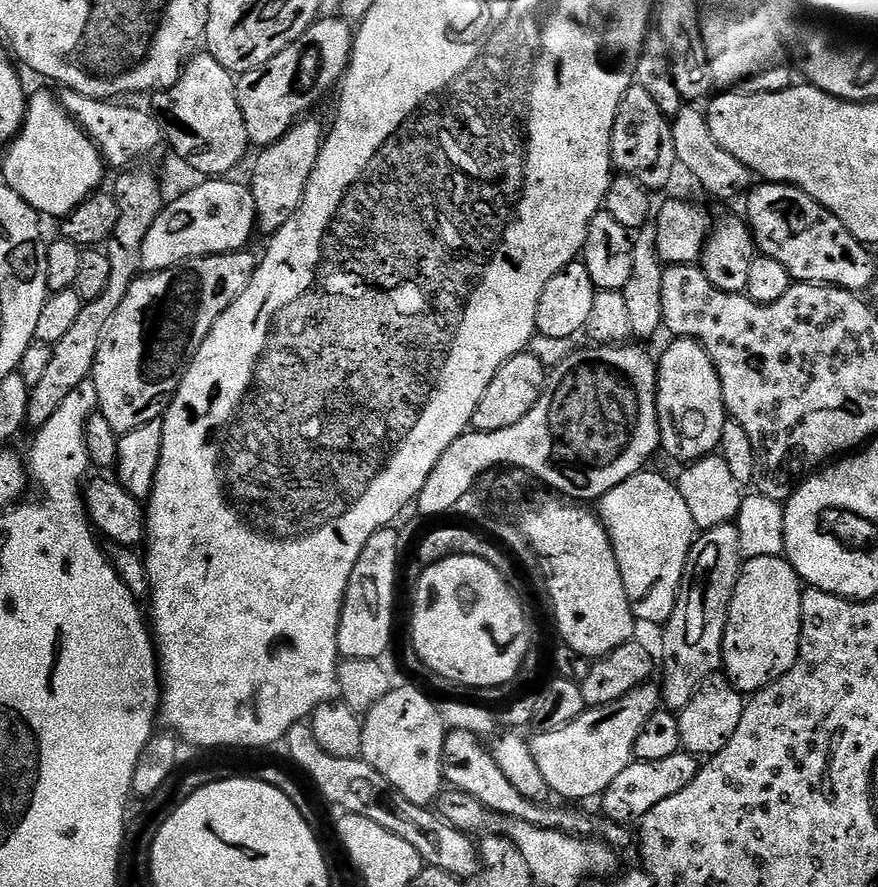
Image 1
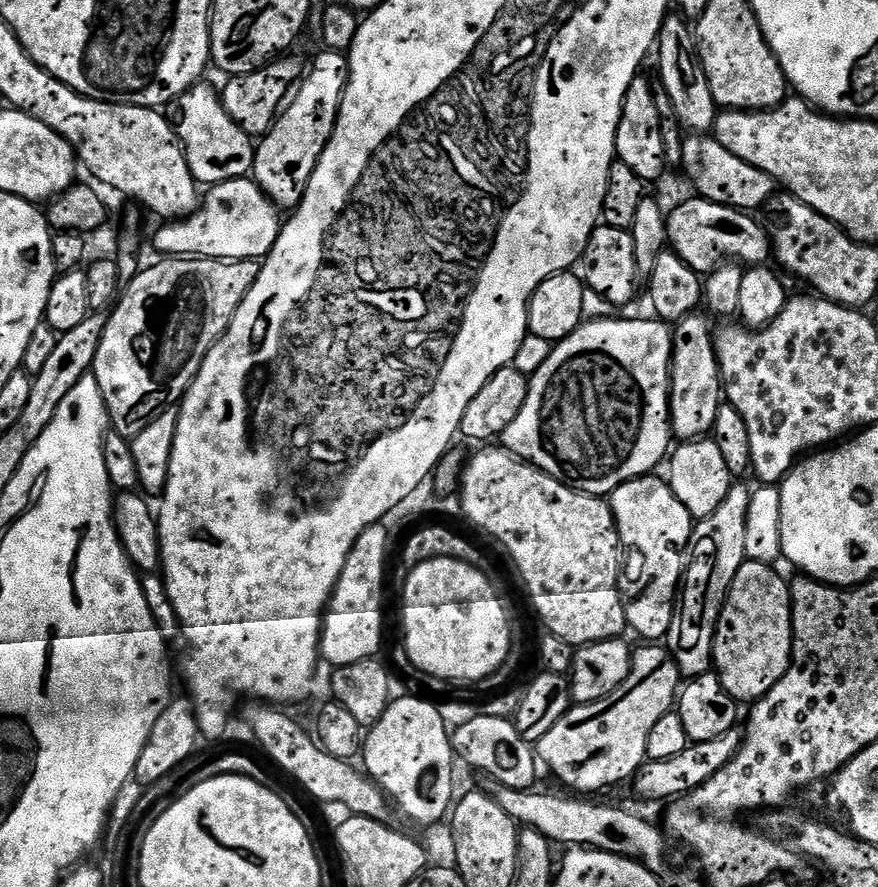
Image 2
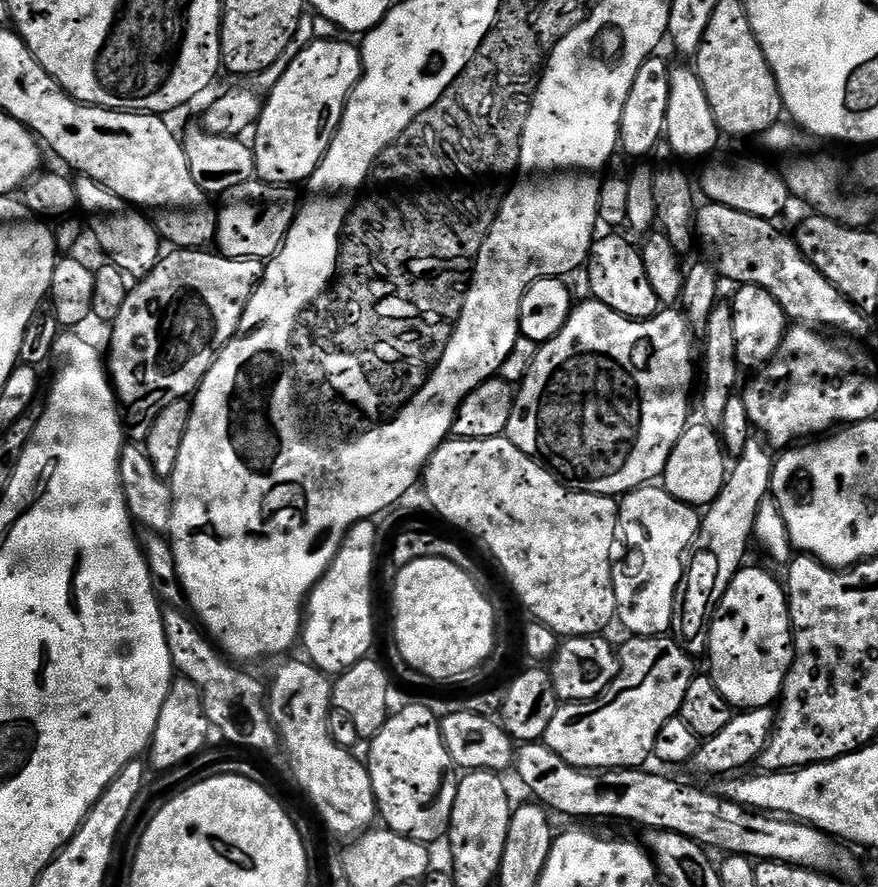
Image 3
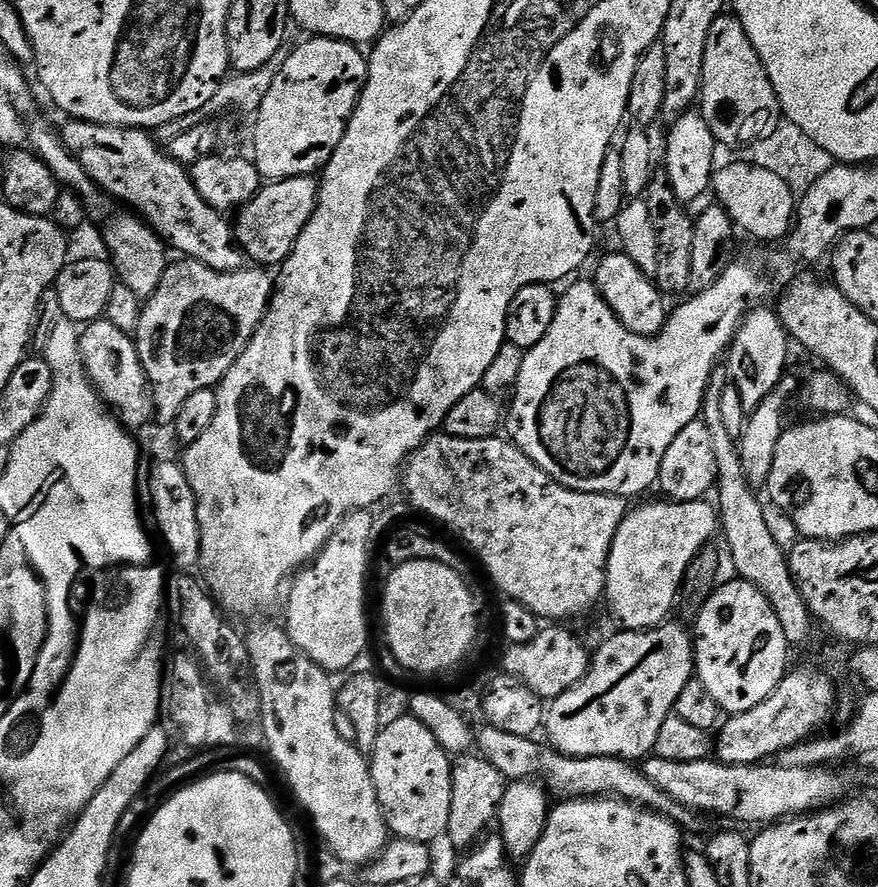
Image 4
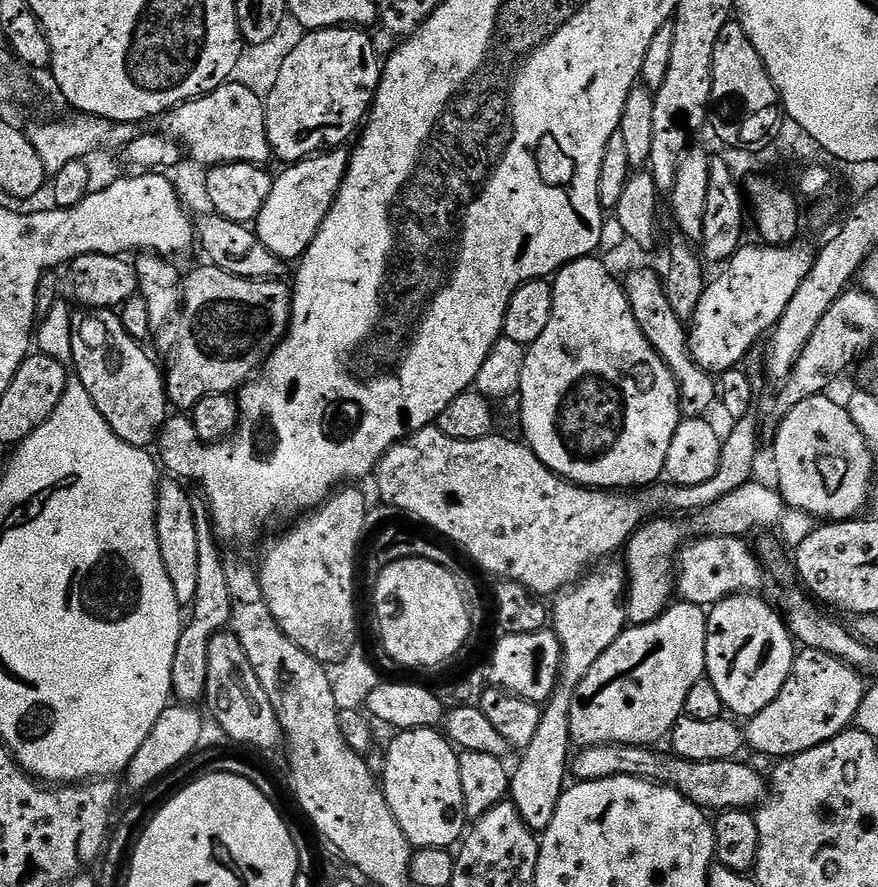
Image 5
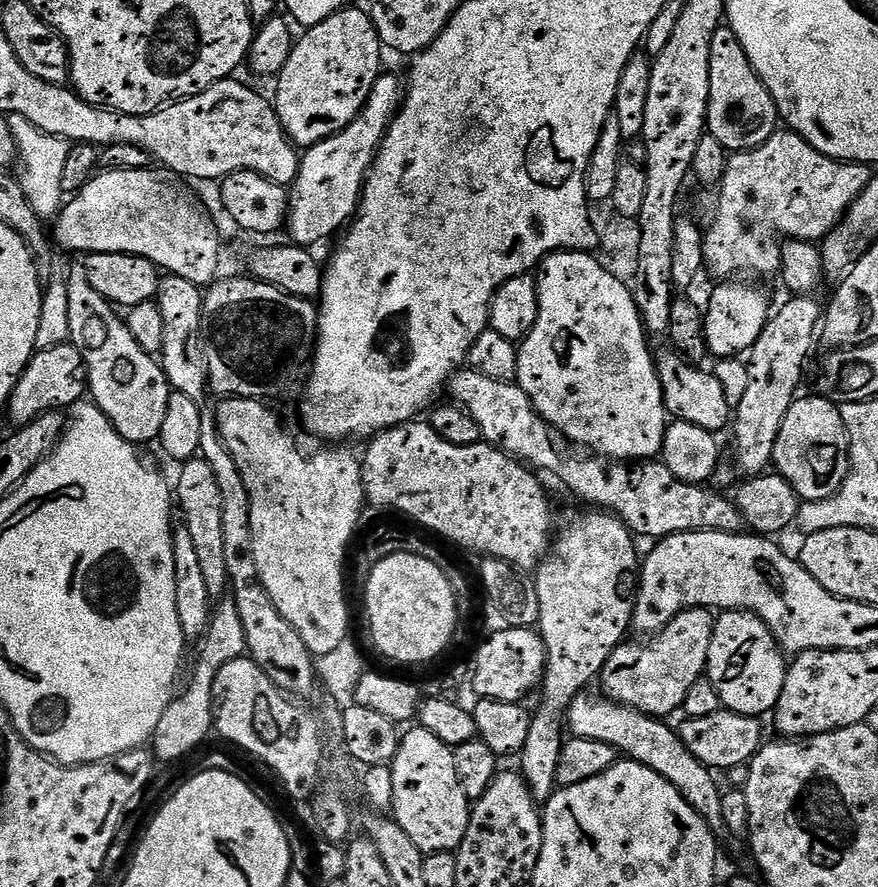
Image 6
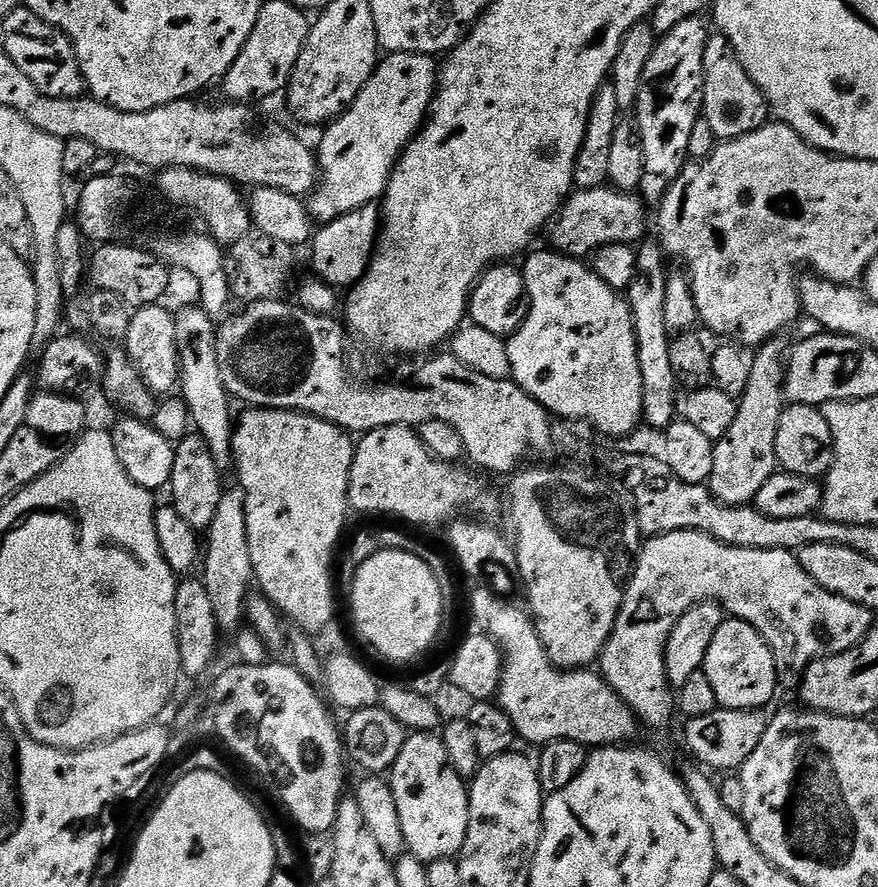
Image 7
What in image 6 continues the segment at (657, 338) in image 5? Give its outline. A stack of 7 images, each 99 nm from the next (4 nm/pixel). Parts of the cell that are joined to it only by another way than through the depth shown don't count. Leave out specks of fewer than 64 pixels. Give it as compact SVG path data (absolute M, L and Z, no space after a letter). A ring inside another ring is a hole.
M667 351L655 357L656 373L660 376L667 415L694 426L702 426L702 430L713 434L720 434L723 428L725 431L730 424L730 409L718 378L711 371L703 372L700 366L685 360L679 352Z

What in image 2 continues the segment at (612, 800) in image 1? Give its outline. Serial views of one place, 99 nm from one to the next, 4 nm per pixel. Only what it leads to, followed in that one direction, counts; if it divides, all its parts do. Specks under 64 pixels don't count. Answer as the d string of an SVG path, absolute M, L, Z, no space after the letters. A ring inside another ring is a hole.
M735 727L726 730L726 734L718 734L718 738L710 738L710 742L692 744L675 758L648 760L634 777L637 794L644 800L664 800L663 802L671 802L691 794L698 786L714 778L714 774L718 774L718 770L722 770L722 766L726 766L730 758L734 758L734 754L740 748L741 739L741 729Z

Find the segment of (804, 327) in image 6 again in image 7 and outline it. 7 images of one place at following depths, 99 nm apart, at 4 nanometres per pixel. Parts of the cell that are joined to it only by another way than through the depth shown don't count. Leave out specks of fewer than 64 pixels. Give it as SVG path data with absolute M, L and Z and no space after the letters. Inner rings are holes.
M773 338L759 345L751 357L750 382L738 398L734 422L730 430L715 441L714 470L707 487L723 504L752 504L758 490L766 486L768 479L778 470L776 443L778 422L782 418L786 401L784 399L784 370L786 367L786 344L783 339Z

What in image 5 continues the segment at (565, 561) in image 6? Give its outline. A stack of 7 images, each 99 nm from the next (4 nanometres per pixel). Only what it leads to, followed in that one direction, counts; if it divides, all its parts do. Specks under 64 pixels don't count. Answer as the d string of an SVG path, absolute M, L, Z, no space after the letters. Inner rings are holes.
M600 562L595 565L587 574L580 577L575 584L560 589L555 593L554 599L550 604L550 628L555 632L560 643L560 676L556 680L556 688L552 696L543 705L538 730L534 733L534 738L519 753L520 761L516 768L510 772L510 799L512 805L522 816L526 826L533 832L540 834L550 826L550 818L554 816L554 810L558 806L561 794L564 793L566 781L564 775L570 772L570 751L573 747L572 735L570 734L570 720L568 711L570 702L586 674L602 658L602 654L623 634L626 625L629 623L628 610L626 607L626 568L623 563L608 564L612 562Z

